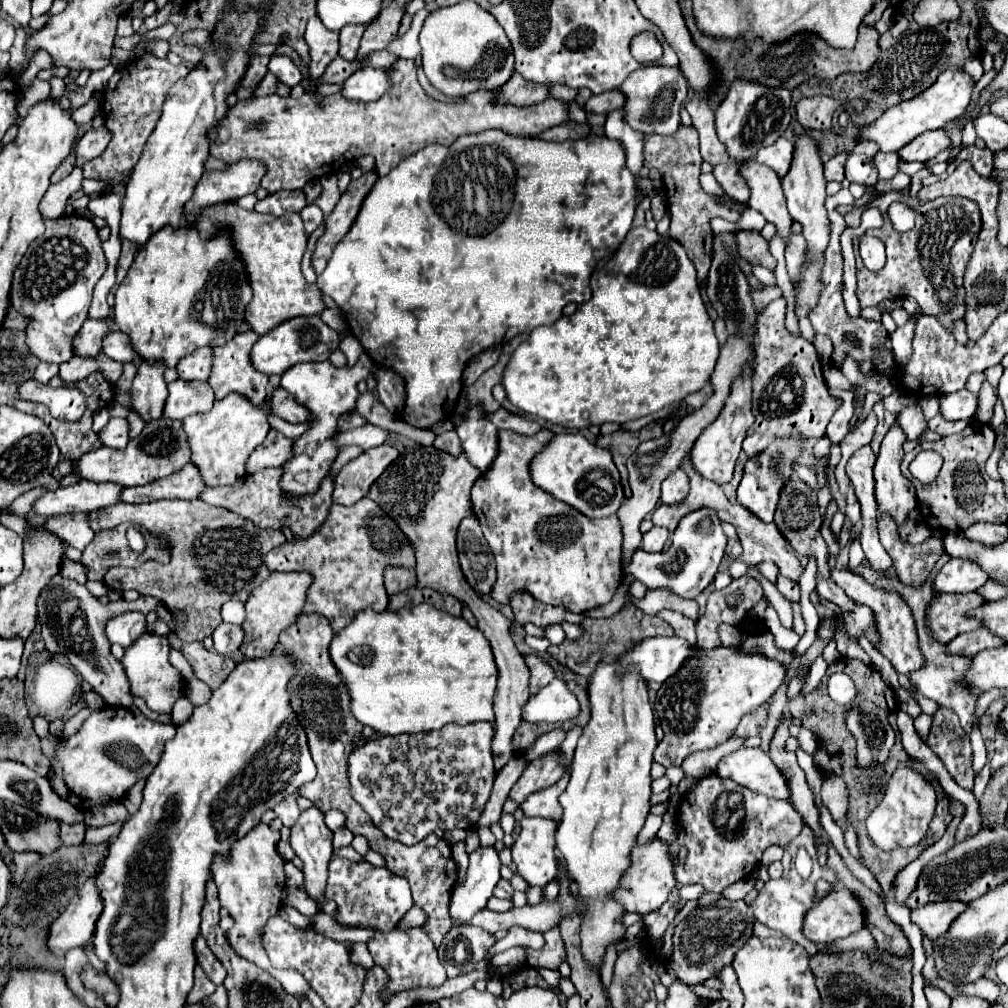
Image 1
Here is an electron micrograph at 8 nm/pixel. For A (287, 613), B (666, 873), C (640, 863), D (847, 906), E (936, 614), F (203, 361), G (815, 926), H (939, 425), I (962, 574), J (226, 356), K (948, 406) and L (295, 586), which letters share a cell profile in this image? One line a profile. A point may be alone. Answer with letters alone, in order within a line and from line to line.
A L
B C
D G
E
F
H
I
J
K

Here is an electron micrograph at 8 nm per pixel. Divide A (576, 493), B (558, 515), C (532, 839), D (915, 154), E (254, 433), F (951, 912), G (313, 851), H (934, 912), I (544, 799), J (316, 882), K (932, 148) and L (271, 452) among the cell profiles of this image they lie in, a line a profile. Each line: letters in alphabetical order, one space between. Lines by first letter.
A
B
C
D K
E
F H
G J
I
L

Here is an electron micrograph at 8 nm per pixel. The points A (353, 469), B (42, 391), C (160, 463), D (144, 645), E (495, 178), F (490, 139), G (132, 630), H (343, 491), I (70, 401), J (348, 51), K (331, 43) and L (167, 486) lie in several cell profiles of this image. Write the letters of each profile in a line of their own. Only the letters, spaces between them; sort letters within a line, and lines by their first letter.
A H
B I
C
D
E F
G
J
K
L

